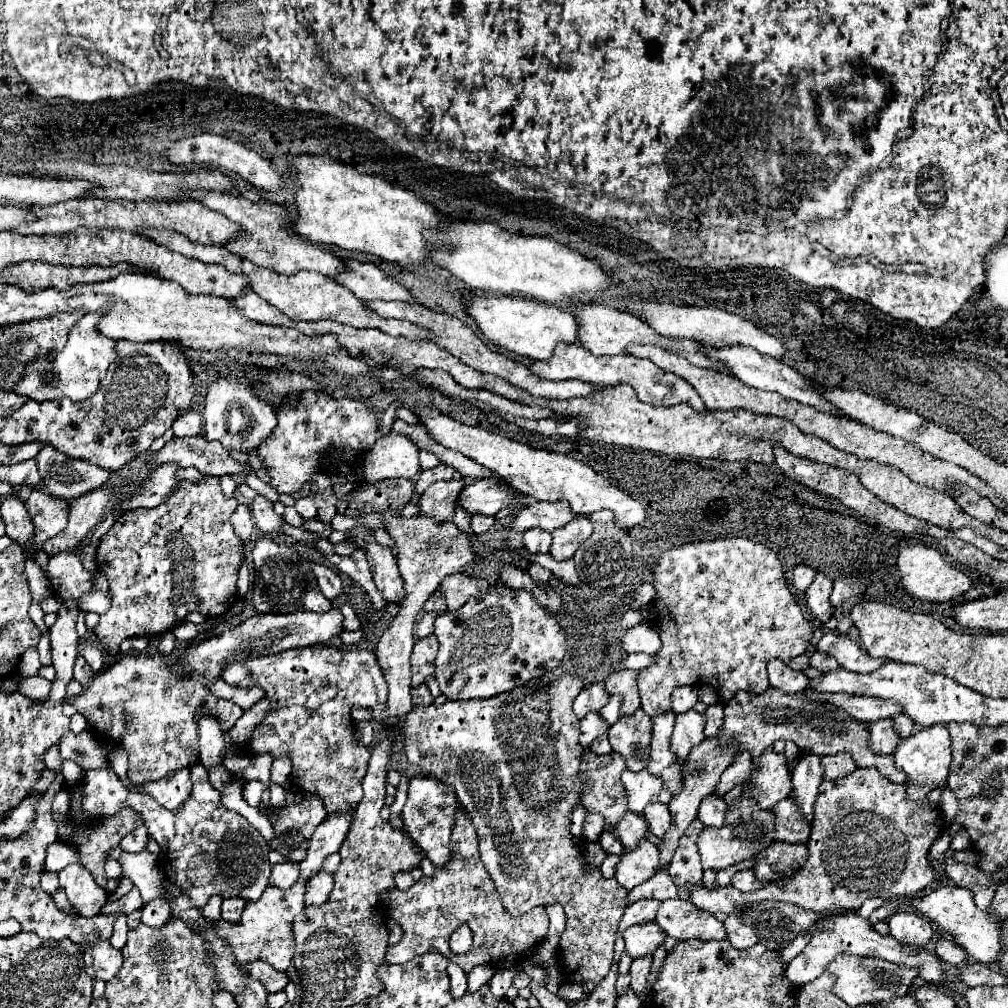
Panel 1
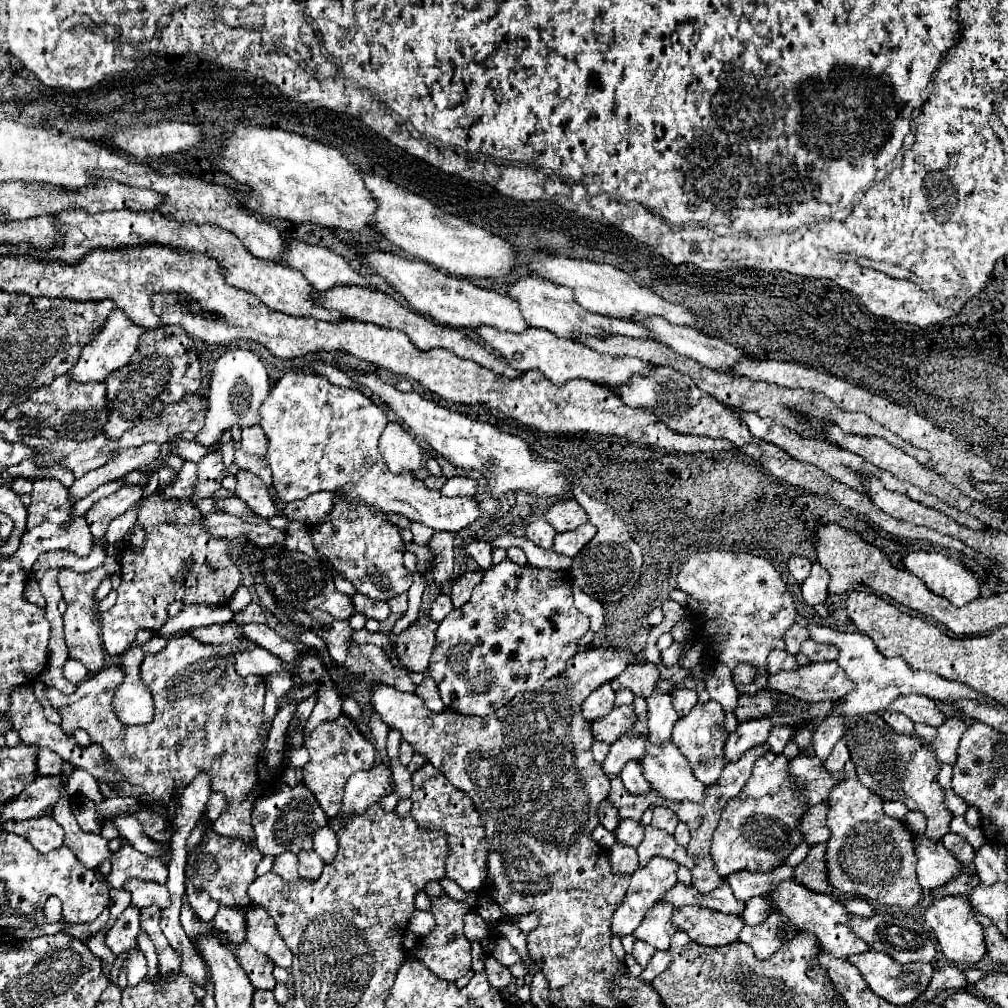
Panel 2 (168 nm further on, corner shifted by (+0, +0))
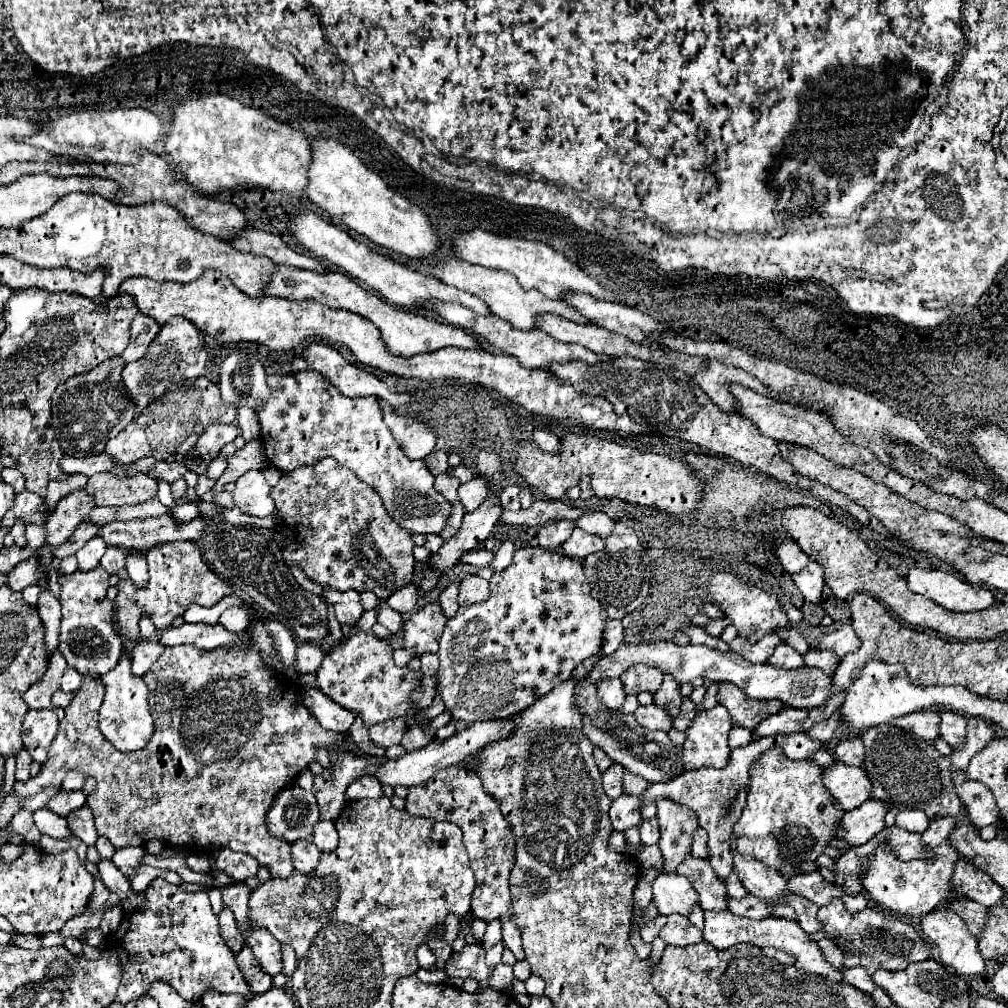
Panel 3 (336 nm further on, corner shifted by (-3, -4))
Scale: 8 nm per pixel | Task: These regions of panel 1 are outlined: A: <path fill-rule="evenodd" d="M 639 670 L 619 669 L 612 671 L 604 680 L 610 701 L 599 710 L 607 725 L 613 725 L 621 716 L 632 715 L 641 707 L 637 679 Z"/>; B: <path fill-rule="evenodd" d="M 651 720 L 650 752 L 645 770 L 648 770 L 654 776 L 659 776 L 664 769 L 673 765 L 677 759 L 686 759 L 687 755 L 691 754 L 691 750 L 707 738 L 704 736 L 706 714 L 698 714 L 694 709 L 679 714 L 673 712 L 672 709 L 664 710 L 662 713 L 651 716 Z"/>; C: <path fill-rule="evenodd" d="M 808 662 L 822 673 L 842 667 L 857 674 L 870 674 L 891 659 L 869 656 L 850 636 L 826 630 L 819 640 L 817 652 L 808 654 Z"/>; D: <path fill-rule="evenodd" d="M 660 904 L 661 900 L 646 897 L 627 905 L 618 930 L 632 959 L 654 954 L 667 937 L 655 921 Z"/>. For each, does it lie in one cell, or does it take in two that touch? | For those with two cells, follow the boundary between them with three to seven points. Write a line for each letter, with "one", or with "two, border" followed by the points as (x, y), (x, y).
A: two, border (610, 695), (617, 693), (622, 698), (621, 715)
B: two, border (676, 714), (670, 734), (670, 748), (677, 758)
C: two, border (817, 651), (827, 653), (839, 666)
D: two, border (654, 921), (644, 921), (631, 925), (623, 933)

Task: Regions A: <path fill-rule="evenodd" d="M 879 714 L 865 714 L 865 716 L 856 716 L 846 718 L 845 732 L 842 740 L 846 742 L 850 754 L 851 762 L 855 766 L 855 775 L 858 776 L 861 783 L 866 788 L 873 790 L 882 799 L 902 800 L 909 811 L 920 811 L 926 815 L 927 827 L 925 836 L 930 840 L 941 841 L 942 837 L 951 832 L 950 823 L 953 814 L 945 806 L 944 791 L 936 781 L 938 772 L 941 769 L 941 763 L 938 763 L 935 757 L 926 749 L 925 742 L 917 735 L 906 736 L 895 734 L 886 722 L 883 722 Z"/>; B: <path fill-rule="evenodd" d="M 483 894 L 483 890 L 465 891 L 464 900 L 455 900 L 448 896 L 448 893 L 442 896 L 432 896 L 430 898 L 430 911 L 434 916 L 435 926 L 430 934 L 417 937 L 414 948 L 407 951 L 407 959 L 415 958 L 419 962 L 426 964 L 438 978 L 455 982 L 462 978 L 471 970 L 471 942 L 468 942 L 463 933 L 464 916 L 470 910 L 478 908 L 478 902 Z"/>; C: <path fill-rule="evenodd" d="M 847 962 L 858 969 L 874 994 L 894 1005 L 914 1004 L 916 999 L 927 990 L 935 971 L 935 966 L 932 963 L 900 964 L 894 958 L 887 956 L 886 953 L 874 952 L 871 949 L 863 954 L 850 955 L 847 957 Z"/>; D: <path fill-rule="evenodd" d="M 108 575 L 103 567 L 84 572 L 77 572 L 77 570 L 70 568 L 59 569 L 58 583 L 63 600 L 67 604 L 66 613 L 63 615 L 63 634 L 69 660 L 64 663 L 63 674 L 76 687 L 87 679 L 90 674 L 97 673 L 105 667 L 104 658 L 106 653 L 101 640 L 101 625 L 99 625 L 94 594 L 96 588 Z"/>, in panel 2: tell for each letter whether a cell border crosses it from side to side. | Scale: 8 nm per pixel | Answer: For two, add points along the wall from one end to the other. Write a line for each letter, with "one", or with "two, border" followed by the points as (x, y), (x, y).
A: one
B: one
C: one
D: two, border (69, 658), (77, 659), (90, 673)

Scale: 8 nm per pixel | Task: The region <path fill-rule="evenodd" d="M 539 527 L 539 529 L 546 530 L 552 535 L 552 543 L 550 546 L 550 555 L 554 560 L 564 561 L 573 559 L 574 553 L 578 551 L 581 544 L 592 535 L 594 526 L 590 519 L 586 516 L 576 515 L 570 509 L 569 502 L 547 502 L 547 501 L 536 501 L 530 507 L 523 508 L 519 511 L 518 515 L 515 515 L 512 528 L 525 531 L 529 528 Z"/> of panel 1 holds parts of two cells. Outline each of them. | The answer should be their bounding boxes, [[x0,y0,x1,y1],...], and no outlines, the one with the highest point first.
[[512,501,575,533],[550,515,594,561]]

